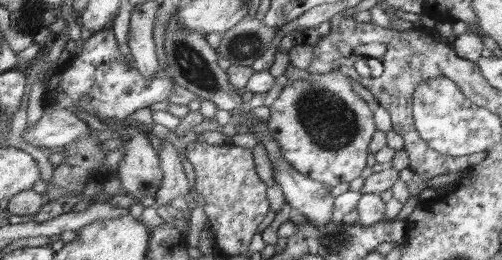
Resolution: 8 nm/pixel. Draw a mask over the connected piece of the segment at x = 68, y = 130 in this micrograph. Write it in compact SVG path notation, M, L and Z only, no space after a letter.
M43 106L43 117L33 128L26 128L23 137L32 146L67 146L72 142L85 139L92 132L87 122L79 120L72 110L63 106L45 108Z

